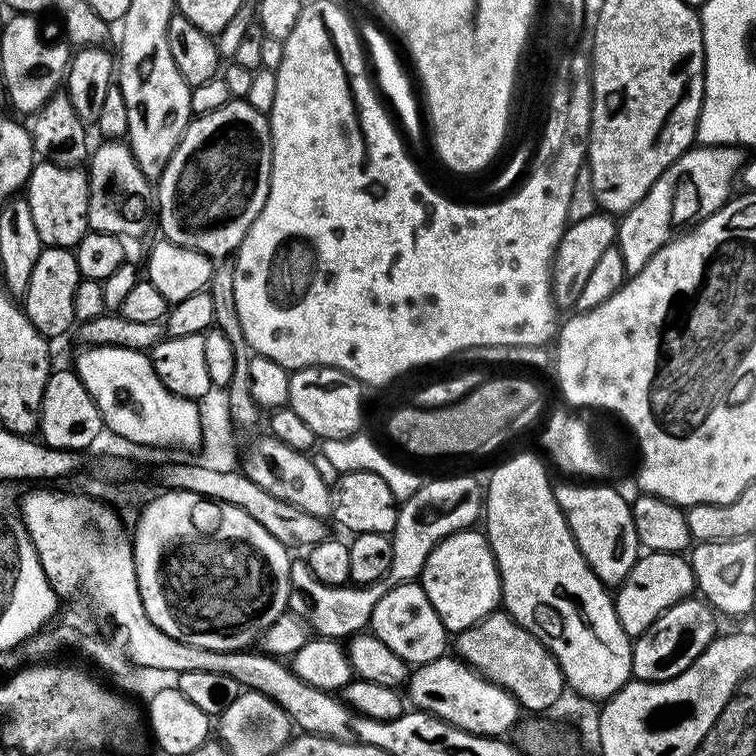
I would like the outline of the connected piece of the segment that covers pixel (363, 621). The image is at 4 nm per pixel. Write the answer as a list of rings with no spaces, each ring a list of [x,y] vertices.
[[[306,566],[293,567],[292,586],[295,611],[306,618],[311,631],[320,638],[352,638],[357,633],[363,633],[371,625],[374,606],[378,606],[386,591],[385,585],[380,582],[359,586],[323,584],[318,578],[314,578],[314,574]]]

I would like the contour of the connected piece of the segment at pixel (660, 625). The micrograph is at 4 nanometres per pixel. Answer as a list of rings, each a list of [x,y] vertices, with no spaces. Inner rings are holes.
[[[689,597],[670,607],[654,623],[633,641],[632,675],[635,679],[668,681],[688,669],[716,639],[717,611],[704,599]]]

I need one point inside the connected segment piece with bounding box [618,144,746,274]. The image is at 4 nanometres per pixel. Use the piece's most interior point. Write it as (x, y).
(699, 182)

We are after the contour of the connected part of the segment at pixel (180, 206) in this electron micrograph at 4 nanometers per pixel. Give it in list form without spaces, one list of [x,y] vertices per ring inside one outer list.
[[[229,99],[218,110],[189,119],[164,166],[164,172],[158,178],[160,228],[164,231],[161,233],[170,242],[207,256],[231,257],[246,238],[254,218],[262,214],[262,206],[266,206],[271,173],[272,128],[268,124],[268,116],[248,104],[247,99]]]

